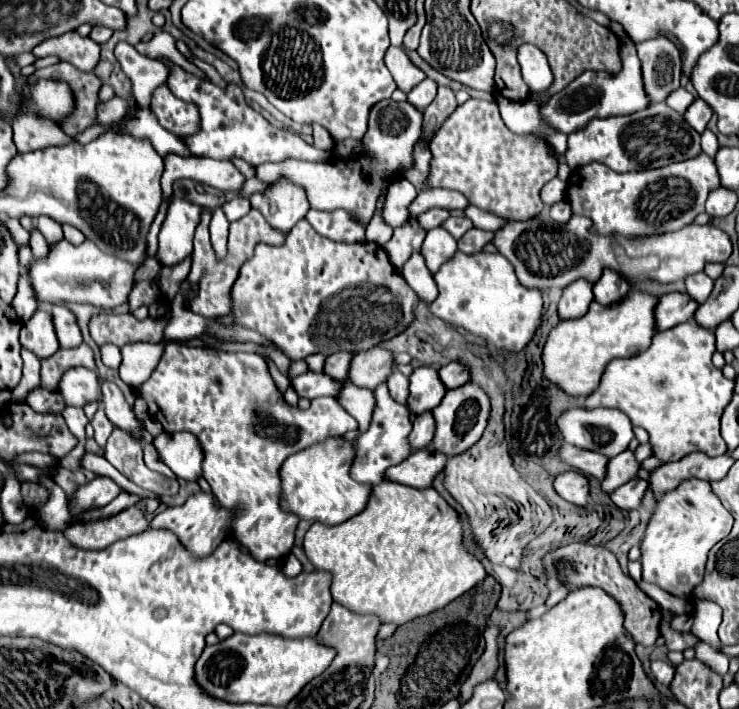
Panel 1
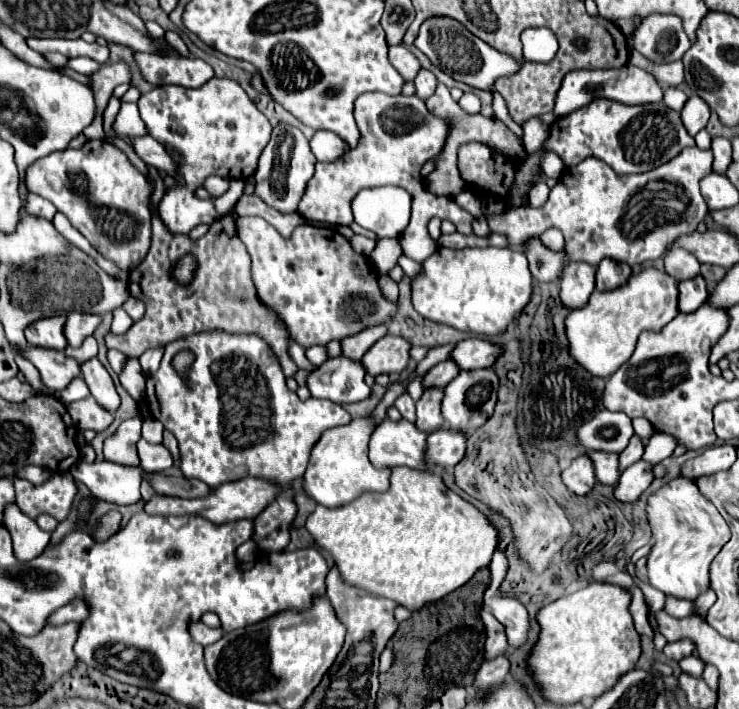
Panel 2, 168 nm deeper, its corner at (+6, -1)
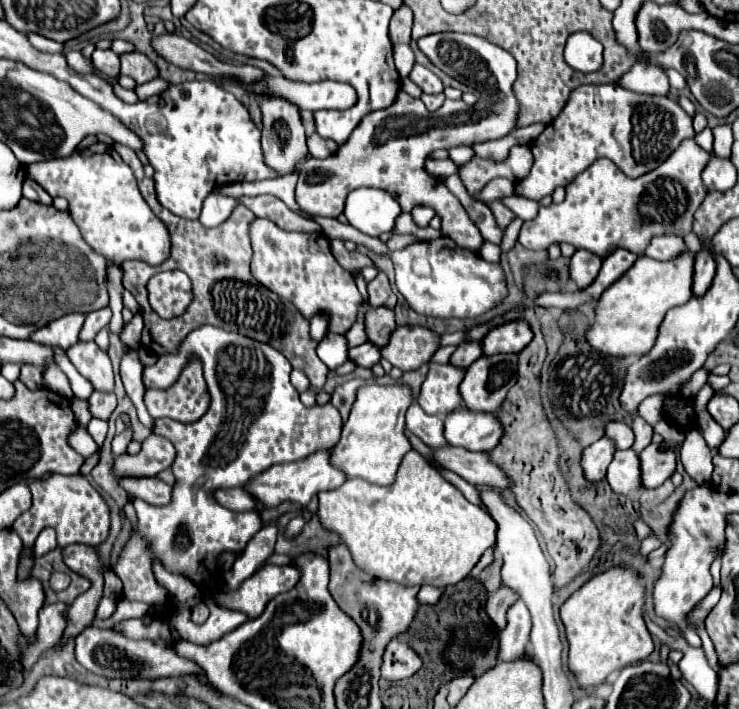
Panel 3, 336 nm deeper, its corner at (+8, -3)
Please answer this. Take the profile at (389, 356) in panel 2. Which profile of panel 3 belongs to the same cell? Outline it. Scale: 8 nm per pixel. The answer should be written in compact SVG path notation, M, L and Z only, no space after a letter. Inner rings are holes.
M417 325L397 327L393 331L389 343L385 347L381 347L381 357L387 359L393 367L397 367L401 371L413 371L413 369L419 369L423 363L429 363L431 355L437 351L437 341L439 341L439 335L435 335L433 331L429 331L425 327L417 327Z

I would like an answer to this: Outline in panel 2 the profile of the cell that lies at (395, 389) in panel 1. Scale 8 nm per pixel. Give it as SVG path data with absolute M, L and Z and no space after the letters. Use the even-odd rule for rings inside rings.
M403 393L401 397L397 397L395 407L397 407L399 413L403 415L403 419L415 423L415 401L409 397L409 393Z

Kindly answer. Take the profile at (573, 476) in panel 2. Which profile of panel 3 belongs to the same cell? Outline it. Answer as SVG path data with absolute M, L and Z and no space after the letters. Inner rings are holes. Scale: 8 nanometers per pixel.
M599 439L593 445L583 449L583 457L581 457L581 469L583 469L583 477L589 483L599 483L605 477L609 459L613 459L613 443L609 443L609 439Z

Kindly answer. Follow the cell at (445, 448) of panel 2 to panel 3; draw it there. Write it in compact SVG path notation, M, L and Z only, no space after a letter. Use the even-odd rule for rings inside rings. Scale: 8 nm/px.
M457 409L445 419L445 439L449 445L469 451L489 451L501 437L501 425L495 415Z

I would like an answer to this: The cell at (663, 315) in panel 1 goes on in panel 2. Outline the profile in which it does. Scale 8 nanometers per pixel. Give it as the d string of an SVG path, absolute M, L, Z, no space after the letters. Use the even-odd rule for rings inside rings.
M701 275L681 281L679 283L679 311L691 313L691 311L699 309L703 305L703 301L707 299L707 295L709 295L707 283Z

